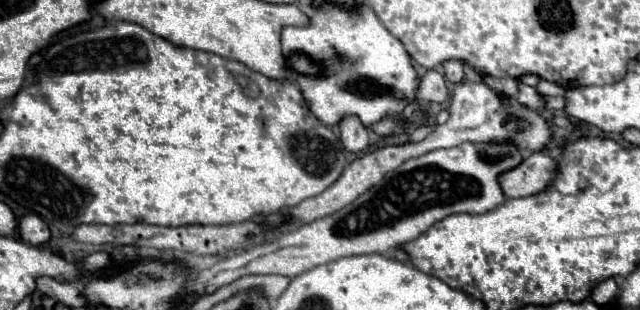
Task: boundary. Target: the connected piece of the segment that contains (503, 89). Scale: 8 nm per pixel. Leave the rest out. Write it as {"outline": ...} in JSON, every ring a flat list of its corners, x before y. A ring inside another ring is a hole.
{"outline":[[484,77,484,83,488,85,488,87,492,87,492,89,496,89,498,93,502,93,502,95,508,95,508,97,516,97,518,95,518,83,516,83,516,79,512,79,512,77,502,77,502,79,498,79,498,77]]}

